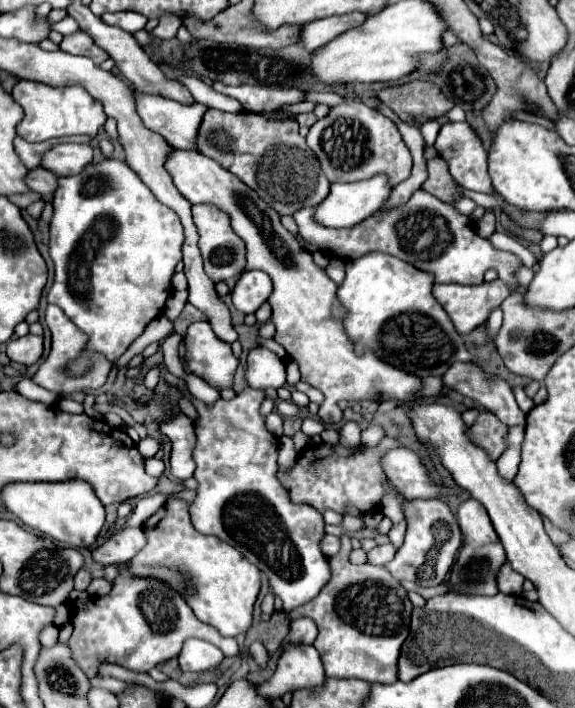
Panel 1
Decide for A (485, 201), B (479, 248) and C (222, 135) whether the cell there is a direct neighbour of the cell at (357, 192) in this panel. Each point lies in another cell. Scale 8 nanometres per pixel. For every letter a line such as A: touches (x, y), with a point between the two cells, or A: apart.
A: apart
B: touches (342, 227)
C: touches (326, 197)

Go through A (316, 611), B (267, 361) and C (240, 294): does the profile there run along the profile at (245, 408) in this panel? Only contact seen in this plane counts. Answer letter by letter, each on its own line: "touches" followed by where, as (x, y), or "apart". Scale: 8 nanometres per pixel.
A: touches (319, 590)
B: touches (256, 388)
C: apart

